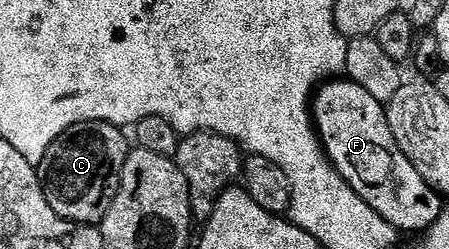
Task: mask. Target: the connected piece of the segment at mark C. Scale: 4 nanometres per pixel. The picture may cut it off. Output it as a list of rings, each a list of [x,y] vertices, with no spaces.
[[[92,122],[64,137],[52,149],[42,167],[41,181],[45,200],[49,200],[49,208],[53,208],[57,216],[78,226],[99,226],[102,223],[125,172],[129,138],[123,134],[126,133],[120,127],[108,122]]]

